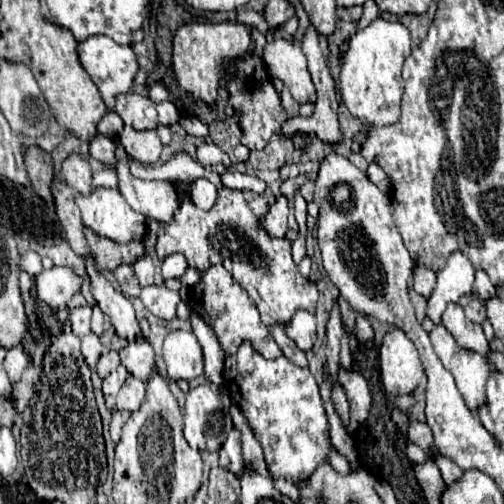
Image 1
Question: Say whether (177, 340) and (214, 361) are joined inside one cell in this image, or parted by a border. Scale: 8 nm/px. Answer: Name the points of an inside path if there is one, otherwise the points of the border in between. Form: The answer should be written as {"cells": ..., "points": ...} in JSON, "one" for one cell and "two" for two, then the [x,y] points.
{"cells":"two","points":[[192,331],[194,332],[194,335],[198,338],[198,341],[202,346],[204,360],[204,374],[202,376],[202,379]]}

